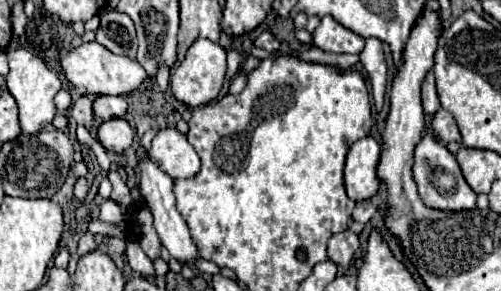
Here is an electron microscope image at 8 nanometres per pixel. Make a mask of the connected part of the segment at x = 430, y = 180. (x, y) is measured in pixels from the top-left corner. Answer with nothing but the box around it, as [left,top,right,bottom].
[413,135,477,211]

